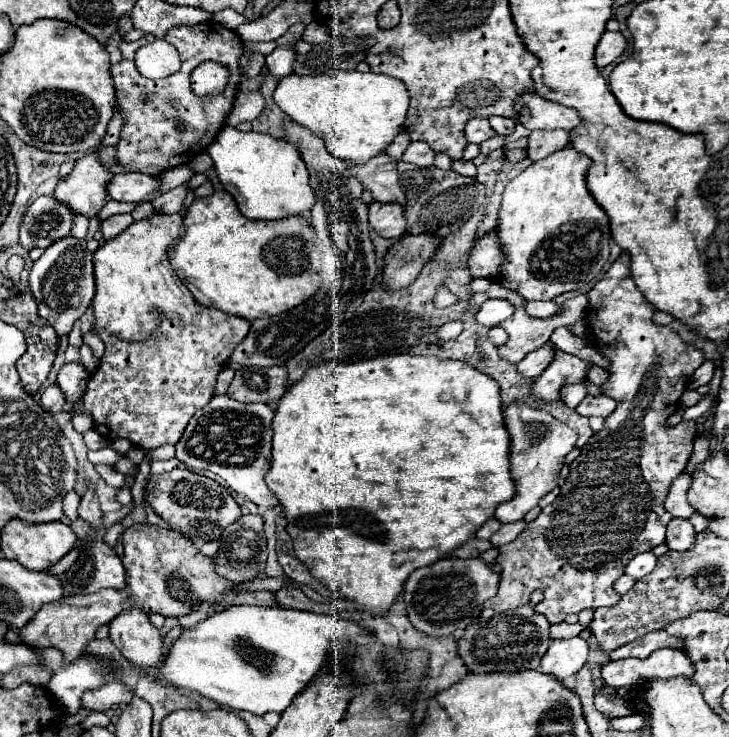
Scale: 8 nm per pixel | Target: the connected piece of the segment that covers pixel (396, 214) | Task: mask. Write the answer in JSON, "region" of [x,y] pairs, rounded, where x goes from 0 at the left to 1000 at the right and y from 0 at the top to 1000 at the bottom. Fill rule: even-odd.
{"region":[[[513,273],[508,275],[505,300],[529,324],[549,324],[557,316],[554,284],[549,278]]]}

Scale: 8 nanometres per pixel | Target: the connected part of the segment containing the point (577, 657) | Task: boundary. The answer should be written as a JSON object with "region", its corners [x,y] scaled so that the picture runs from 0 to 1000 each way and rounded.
{"region":[[[796,864],[760,870],[743,891],[743,913],[771,924],[790,916],[807,894],[807,872]]]}

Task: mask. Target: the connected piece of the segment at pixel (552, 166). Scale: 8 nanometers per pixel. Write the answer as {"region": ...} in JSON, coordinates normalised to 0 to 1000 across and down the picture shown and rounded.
{"region":[[[776,199],[743,218],[735,218],[694,251],[680,300],[680,316],[691,346],[683,379],[686,389],[711,398],[722,408],[754,408],[763,400],[793,395],[796,389],[823,379],[826,365],[837,349],[837,303],[834,292],[804,256],[807,227],[809,216],[793,205],[785,205],[785,199]]]}

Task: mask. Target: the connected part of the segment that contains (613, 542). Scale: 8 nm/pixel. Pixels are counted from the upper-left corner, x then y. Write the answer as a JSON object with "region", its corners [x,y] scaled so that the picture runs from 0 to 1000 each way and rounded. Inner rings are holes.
{"region":[[[853,343],[807,398],[809,465],[837,490],[831,501],[837,512],[823,531],[826,536],[840,539],[848,552],[829,569],[829,579],[804,598],[796,609],[796,620],[782,628],[782,645],[760,682],[746,688],[708,734],[686,742],[686,753],[680,758],[689,769],[686,796],[683,805],[664,818],[680,832],[727,821],[754,845],[768,845],[782,832],[845,821],[850,807],[840,794],[850,780],[856,780],[861,761],[870,753],[894,748],[900,739],[911,737],[914,712],[922,704],[922,699],[911,691],[911,677],[922,650],[941,636],[955,593],[955,579],[936,579],[936,574],[930,579],[916,579],[914,569],[930,555],[944,512],[949,512],[949,506],[966,493],[966,484],[963,476],[941,468],[925,449],[905,449],[905,441],[894,436],[900,419],[886,406],[875,403],[872,384],[867,384],[861,362],[864,346]]]}

